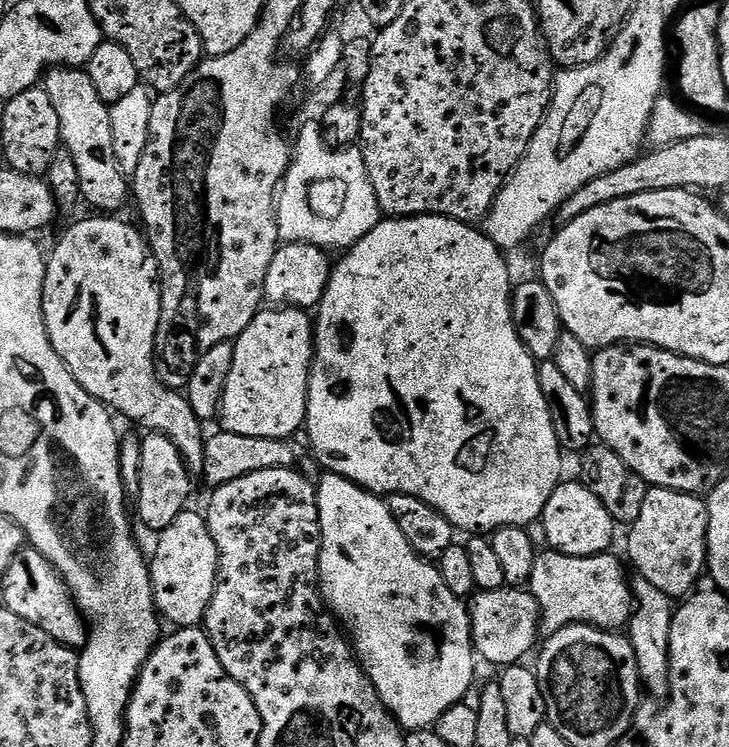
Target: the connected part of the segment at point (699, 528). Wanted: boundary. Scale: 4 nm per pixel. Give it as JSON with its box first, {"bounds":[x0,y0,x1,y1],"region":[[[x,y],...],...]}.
{"bounds":[627,487,708,598],"region":[[[649,487],[646,502],[642,502],[642,514],[627,529],[628,556],[639,576],[646,578],[650,586],[658,586],[662,594],[683,598],[696,587],[700,577],[705,575],[708,562],[708,506],[699,496],[675,492],[665,488]]]}

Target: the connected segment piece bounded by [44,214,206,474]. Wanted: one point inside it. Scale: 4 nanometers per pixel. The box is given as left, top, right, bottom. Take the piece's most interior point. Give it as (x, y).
(102, 288)

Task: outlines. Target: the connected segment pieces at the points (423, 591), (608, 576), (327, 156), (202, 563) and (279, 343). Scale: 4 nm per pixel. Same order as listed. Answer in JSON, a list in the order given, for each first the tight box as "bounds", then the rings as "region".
[{"bounds":[316,474,478,729],"region":[[[324,474],[316,484],[320,515],[320,594],[327,611],[350,637],[361,668],[401,729],[431,729],[450,706],[461,703],[472,688],[478,657],[472,647],[472,615],[461,597],[450,594],[435,563],[429,562],[402,538],[398,522],[379,495],[341,476]]]},{"bounds":[530,550,634,634],"region":[[[544,550],[534,562],[530,591],[540,607],[541,633],[551,634],[571,624],[593,624],[596,628],[620,630],[632,617],[634,601],[630,576],[612,557],[571,556]]]},{"bounds":[276,123,382,250],"region":[[[305,123],[301,128],[300,137],[294,140],[292,164],[284,175],[276,202],[280,239],[290,244],[313,244],[325,250],[353,248],[382,219],[364,153],[356,146],[343,150],[329,148],[319,123]]]},{"bounds":[150,511,218,628],"region":[[[192,511],[180,512],[178,518],[159,533],[156,553],[150,556],[156,611],[176,628],[203,625],[210,598],[216,589],[218,546],[214,546],[214,538],[210,538],[207,519]]]},{"bounds":[218,306,316,440],"region":[[[276,306],[271,310],[261,310],[234,341],[234,366],[230,366],[230,378],[226,378],[218,424],[223,431],[246,434],[246,438],[288,440],[299,428],[301,431],[305,427],[308,419],[308,383],[312,357],[316,354],[314,320],[303,308]]]}]

